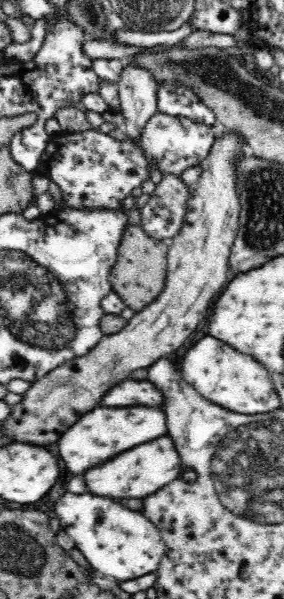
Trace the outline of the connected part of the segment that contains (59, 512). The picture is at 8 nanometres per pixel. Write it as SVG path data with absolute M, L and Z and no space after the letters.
M67 492L60 497L54 512L61 529L76 542L91 567L100 576L118 582L136 579L158 569L165 553L159 528L140 512L123 507L120 502L108 497L96 497L92 493Z

